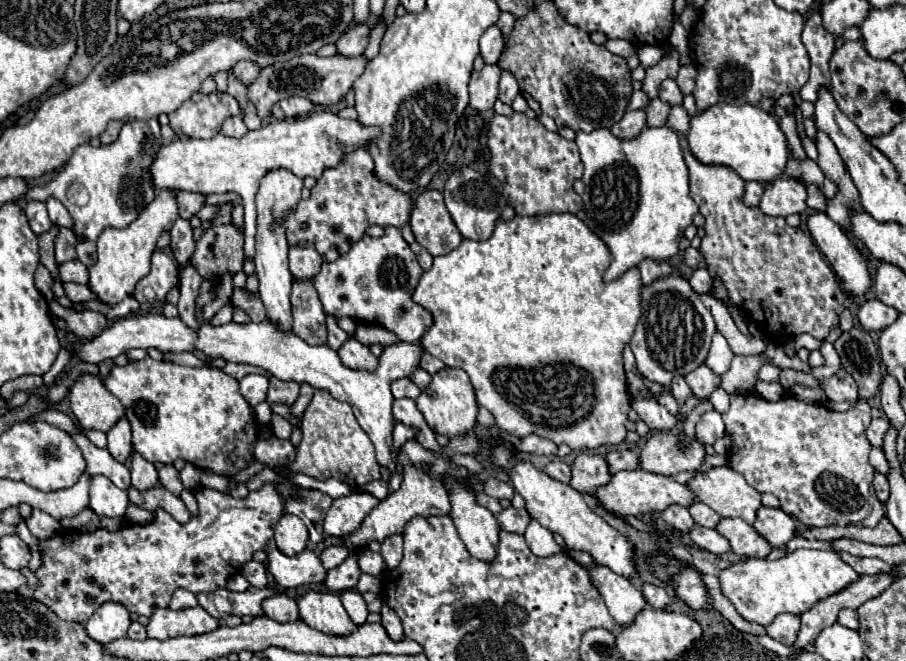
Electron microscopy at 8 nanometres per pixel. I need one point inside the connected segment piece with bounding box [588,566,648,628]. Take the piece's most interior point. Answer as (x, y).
(624, 600)

